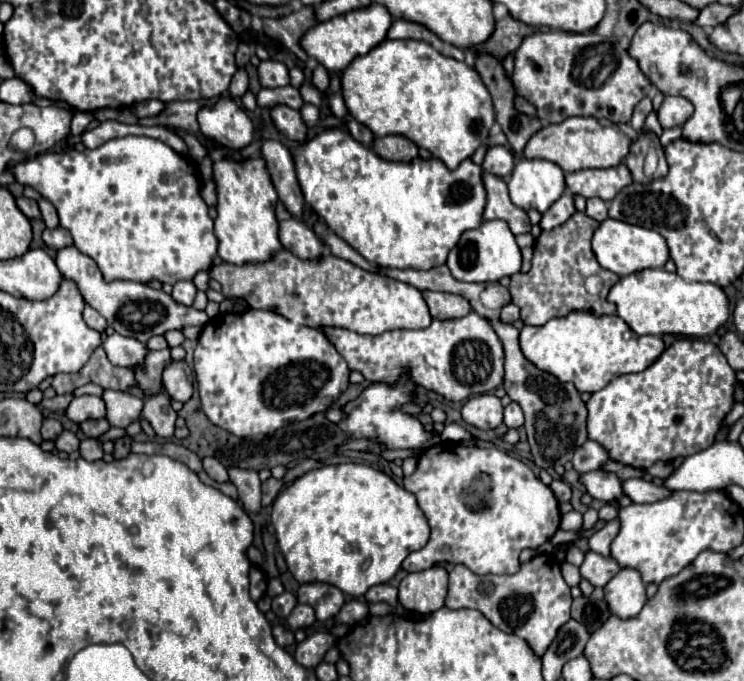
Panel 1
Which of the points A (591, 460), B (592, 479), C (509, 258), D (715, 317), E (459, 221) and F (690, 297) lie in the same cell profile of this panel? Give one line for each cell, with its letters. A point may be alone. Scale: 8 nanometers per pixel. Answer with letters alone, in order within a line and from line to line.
A
B
C
D F
E

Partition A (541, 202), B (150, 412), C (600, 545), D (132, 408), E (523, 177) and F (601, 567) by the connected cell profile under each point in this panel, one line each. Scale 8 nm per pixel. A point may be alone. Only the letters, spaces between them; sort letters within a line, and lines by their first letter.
A E
B
C
D
F

